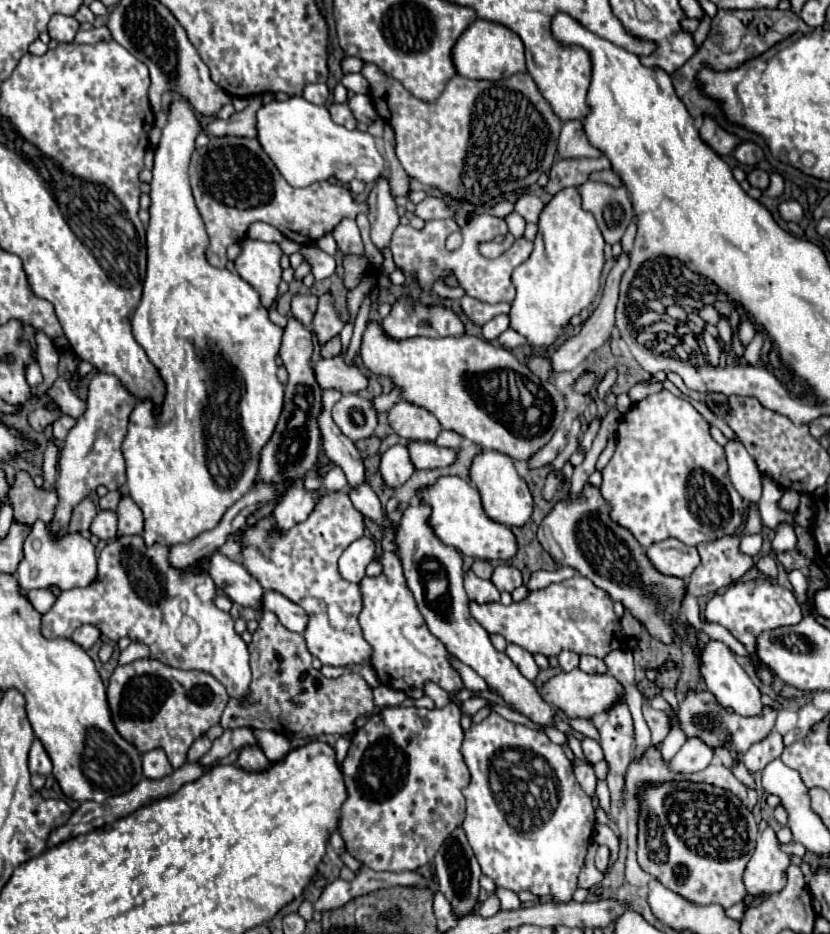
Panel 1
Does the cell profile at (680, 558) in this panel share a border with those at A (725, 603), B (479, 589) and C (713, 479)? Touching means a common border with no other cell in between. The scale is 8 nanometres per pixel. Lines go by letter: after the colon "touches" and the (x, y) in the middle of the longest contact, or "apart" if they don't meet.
A: apart
B: apart
C: touches (672, 537)

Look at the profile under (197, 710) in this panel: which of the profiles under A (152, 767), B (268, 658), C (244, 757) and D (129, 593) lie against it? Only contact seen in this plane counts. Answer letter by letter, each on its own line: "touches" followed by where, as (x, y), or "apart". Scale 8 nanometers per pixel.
A: touches (165, 754)
B: touches (222, 711)
C: apart
D: touches (193, 669)

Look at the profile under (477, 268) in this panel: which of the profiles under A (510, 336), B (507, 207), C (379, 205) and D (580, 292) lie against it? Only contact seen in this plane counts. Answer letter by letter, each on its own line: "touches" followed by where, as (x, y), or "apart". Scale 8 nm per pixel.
A: apart
B: touches (495, 216)
C: touches (392, 234)
D: touches (512, 272)

